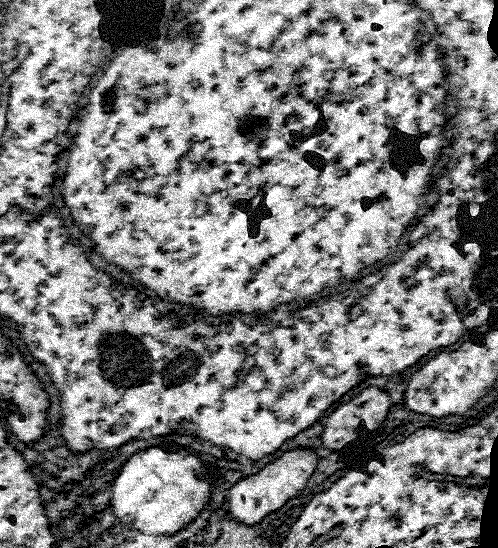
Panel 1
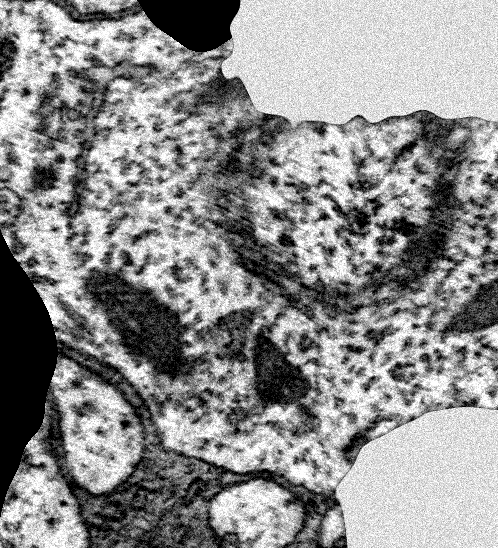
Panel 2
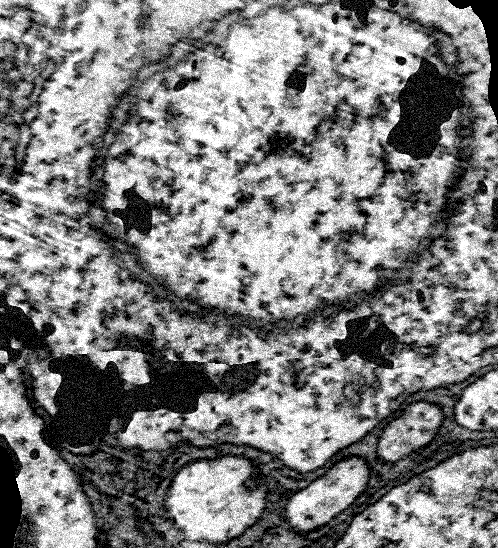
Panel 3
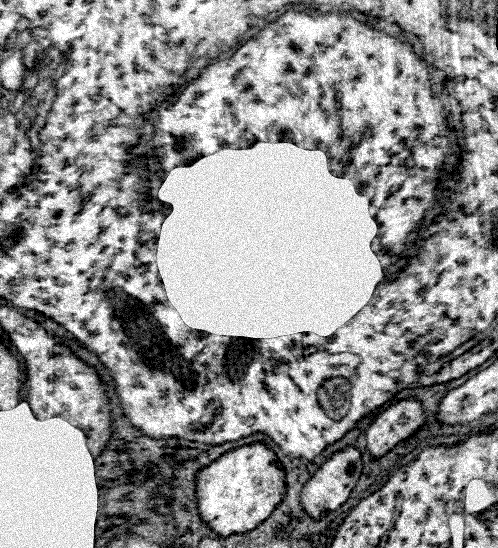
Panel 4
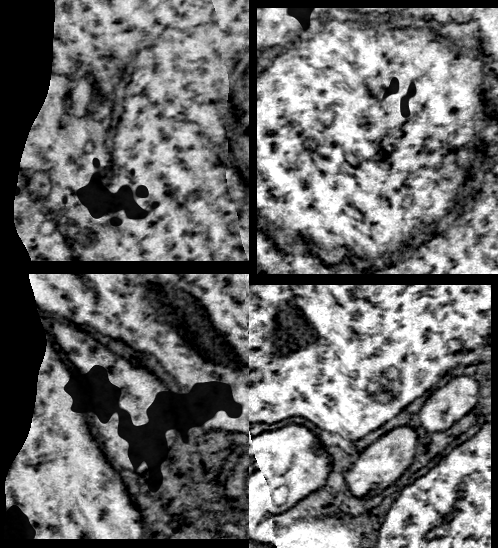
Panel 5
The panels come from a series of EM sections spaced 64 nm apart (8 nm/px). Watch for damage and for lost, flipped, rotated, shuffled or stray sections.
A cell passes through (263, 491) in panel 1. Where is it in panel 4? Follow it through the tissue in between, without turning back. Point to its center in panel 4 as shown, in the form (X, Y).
(328, 490)

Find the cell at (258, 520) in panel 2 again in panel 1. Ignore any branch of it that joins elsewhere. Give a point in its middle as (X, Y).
(157, 491)

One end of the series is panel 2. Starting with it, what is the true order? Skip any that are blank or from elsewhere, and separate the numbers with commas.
2, 5, 4, 3, 1

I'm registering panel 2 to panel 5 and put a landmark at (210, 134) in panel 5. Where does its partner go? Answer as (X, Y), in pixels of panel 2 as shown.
(183, 160)

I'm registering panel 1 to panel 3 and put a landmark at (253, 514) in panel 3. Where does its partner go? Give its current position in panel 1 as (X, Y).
(206, 499)

